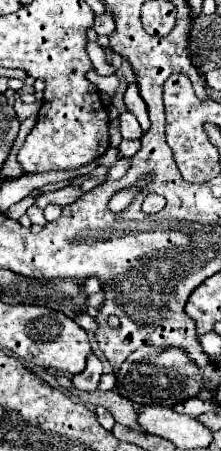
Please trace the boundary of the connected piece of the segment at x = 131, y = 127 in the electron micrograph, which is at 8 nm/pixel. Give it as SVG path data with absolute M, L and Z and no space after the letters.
M122 112L118 116L118 122L120 122L122 138L126 138L126 140L140 140L142 138L142 128L132 112Z

